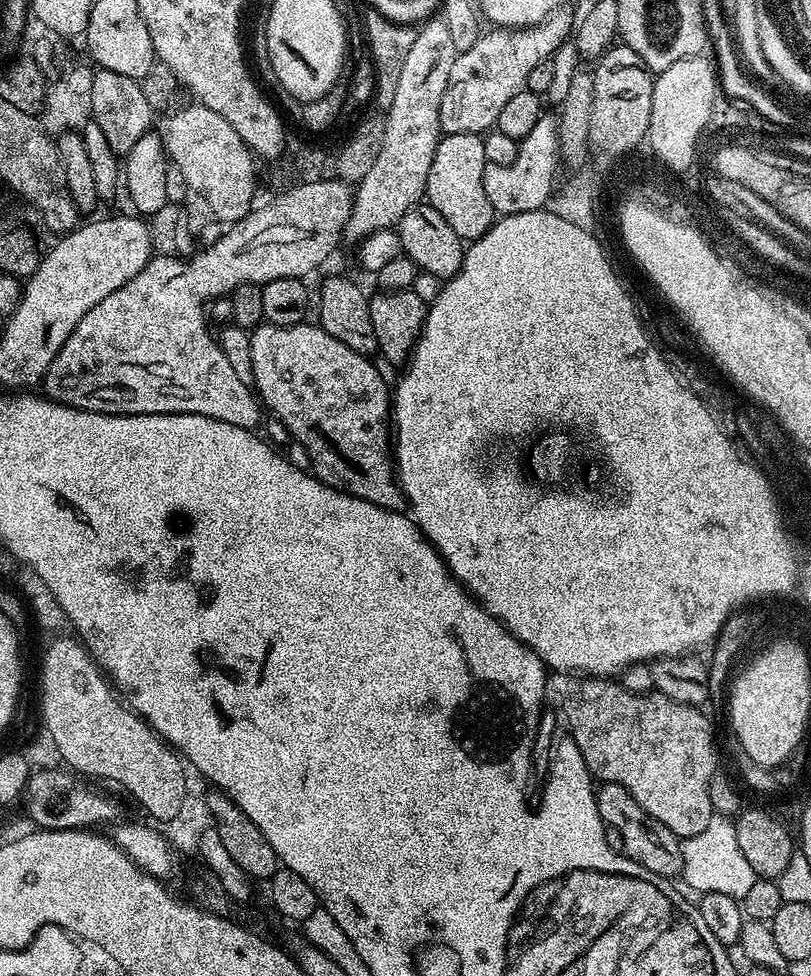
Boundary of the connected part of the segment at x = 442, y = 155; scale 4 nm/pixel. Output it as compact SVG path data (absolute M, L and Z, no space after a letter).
M474 134L441 135L434 150L433 161L430 162L425 184L427 203L438 210L446 222L450 222L450 230L454 230L454 234L458 234L465 242L482 238L494 223L490 198L486 198L486 190L482 187L485 163L484 136Z

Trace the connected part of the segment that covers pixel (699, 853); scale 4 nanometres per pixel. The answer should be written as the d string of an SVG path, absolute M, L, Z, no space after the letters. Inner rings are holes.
M713 814L710 822L706 822L706 830L702 830L702 834L683 837L680 846L684 863L682 880L685 880L696 894L713 892L743 898L746 890L754 886L758 879L757 874L742 854L735 830L735 823L727 815Z

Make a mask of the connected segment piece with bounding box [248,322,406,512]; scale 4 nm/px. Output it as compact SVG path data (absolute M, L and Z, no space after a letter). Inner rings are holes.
M264 322L259 325L251 333L252 341L248 344L248 356L252 359L252 380L255 395L258 397L261 405L265 409L268 408L274 415L280 419L280 424L304 447L304 452L308 455L311 471L317 480L328 484L331 488L336 488L340 492L350 494L354 498L362 498L366 502L374 502L374 506L382 506L389 508L392 512L401 511L405 507L406 501L404 492L400 489L400 482L394 467L394 448L390 443L390 384L384 381L384 376L371 363L369 357L358 354L354 350L350 350L350 346L343 345L338 342L338 338L330 338L330 334L326 334L326 330L321 328L319 323L301 322L296 325L272 325Z

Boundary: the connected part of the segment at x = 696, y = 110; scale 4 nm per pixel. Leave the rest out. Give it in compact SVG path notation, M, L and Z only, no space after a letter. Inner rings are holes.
M703 55L687 56L684 60L674 62L674 66L659 73L652 81L652 109L647 136L655 140L657 151L668 164L675 165L676 168L684 168L684 164L688 164L688 156L692 156L694 147L693 138L696 137L696 133L700 132L701 124L704 124L706 106L712 101L712 80L718 76L718 73L713 61L704 59Z

